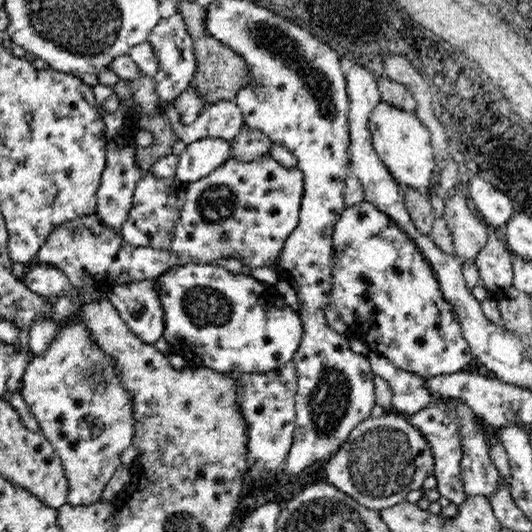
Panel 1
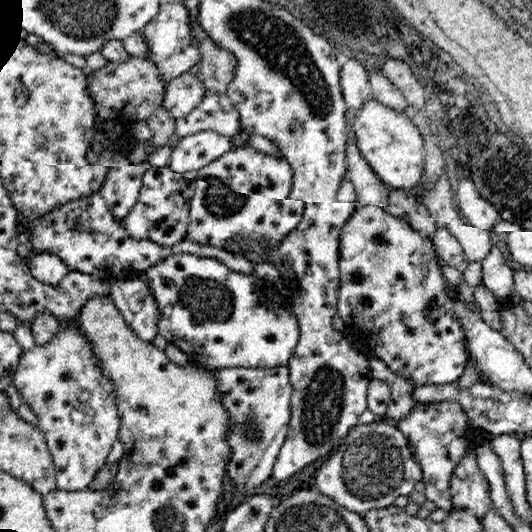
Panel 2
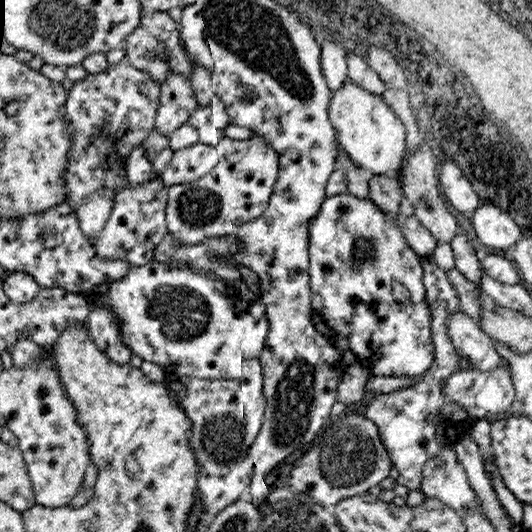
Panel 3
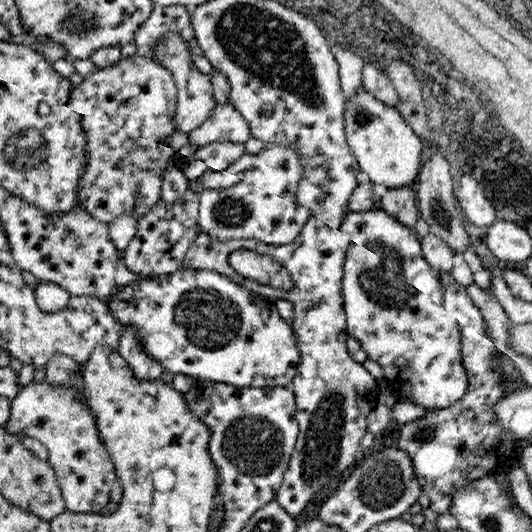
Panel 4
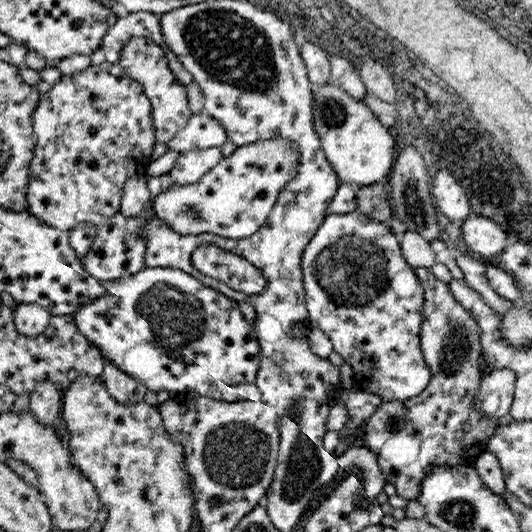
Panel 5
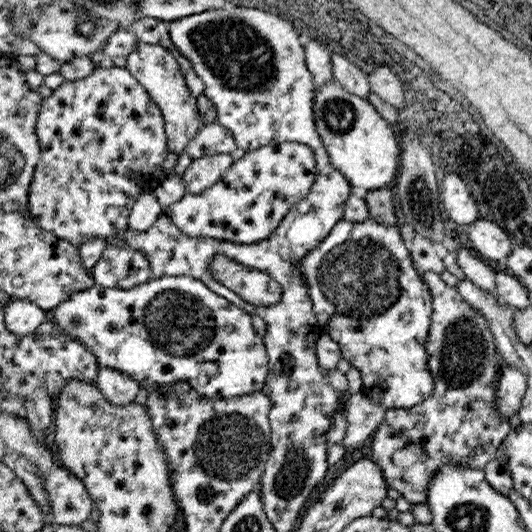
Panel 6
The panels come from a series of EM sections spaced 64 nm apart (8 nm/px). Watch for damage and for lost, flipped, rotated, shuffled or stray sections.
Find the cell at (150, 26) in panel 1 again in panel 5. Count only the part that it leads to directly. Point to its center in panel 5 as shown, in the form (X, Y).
(44, 15)

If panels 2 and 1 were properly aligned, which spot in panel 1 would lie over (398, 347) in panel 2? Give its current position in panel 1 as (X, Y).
(401, 342)

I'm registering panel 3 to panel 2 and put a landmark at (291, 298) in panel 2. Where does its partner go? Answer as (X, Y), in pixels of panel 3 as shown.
(260, 289)

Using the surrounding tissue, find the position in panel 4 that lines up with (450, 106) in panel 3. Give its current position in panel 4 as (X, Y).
(468, 124)

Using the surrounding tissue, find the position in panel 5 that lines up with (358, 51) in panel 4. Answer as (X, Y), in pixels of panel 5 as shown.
(329, 53)

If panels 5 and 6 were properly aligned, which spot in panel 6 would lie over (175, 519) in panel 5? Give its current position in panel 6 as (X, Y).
(167, 512)

